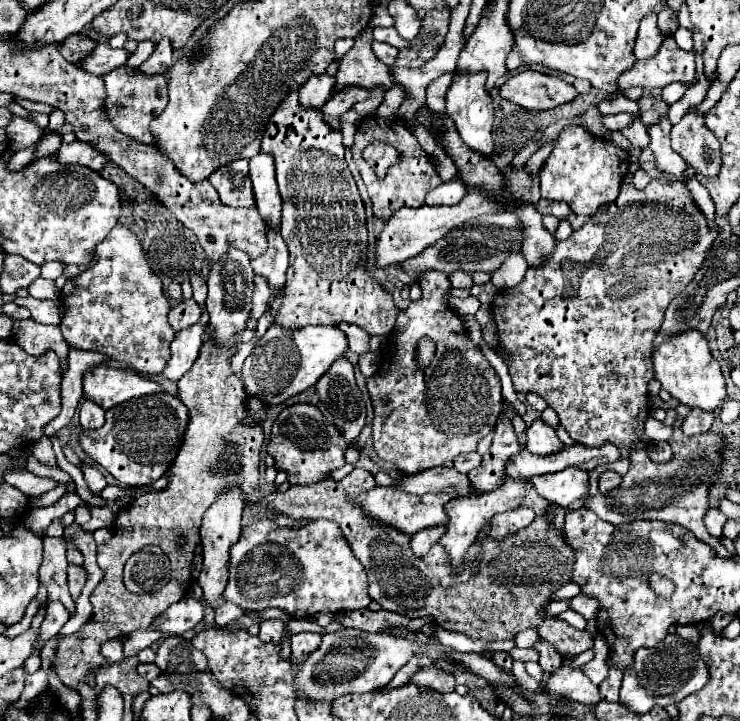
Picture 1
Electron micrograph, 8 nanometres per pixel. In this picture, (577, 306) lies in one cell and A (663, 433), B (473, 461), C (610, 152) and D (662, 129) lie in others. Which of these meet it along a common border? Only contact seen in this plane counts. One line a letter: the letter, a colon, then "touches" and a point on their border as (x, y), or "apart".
A: touches (644, 430)
B: apart
C: touches (609, 203)
D: touches (680, 180)

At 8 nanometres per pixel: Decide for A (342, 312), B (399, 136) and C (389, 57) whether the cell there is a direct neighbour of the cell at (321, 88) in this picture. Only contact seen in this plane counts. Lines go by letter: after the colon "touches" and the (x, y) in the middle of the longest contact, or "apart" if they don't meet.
A: touches (305, 106)
B: apart
C: apart

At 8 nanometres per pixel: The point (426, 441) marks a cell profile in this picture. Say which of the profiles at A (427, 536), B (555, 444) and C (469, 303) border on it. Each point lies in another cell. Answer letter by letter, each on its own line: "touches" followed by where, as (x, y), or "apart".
A: apart
B: apart
C: touches (451, 308)

